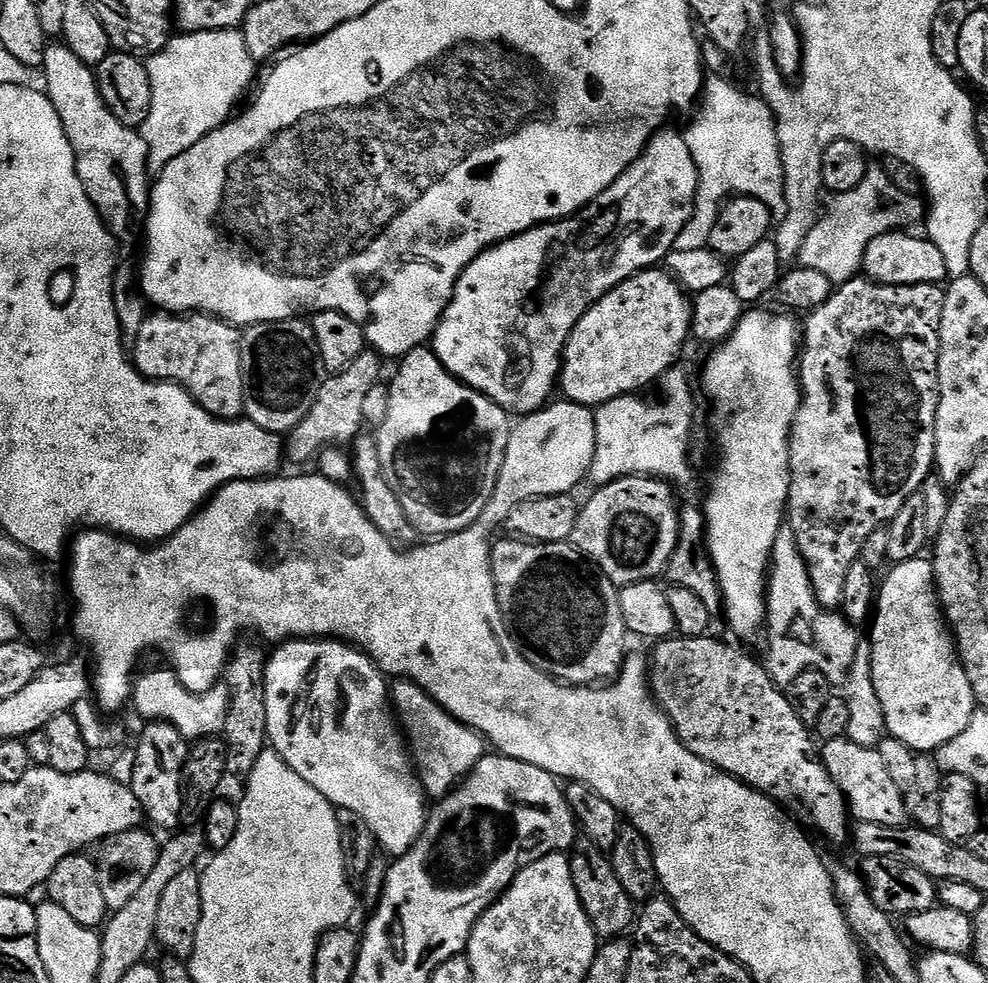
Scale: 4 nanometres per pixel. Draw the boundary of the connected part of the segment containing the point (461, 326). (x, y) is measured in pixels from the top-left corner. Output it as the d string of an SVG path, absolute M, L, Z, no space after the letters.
M661 130L652 135L638 159L606 191L598 194L598 198L591 200L576 215L567 216L565 220L552 220L548 224L539 224L536 228L531 228L522 234L512 236L509 240L495 244L492 248L487 248L482 252L478 258L474 258L474 262L470 262L470 266L464 268L463 274L456 283L452 300L446 306L446 310L436 327L436 333L432 335L430 341L433 354L442 362L442 366L446 366L446 370L455 380L462 381L466 387L482 393L483 396L489 396L494 403L505 408L509 414L516 415L517 412L517 417L520 418L527 416L530 412L539 412L553 399L552 391L555 393L558 388L560 365L564 358L564 344L570 338L576 323L611 288L616 288L622 282L626 282L632 276L635 276L636 273L644 271L645 268L655 268L661 262L667 261L669 252L676 247L678 234L682 234L682 230L686 230L686 222L690 222L690 218L694 214L698 182L700 181L698 166L690 154L687 142L684 140L684 132L680 130L678 132L668 131Z

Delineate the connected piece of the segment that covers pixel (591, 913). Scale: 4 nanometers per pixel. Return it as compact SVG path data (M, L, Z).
M583 838L577 839L576 843L570 849L568 856L570 862L570 874L574 878L574 890L578 890L578 898L590 918L592 928L600 938L620 938L625 935L624 932L633 927L634 921L638 915L638 908L622 890L622 882L614 874L614 866L609 853L603 852L594 842Z

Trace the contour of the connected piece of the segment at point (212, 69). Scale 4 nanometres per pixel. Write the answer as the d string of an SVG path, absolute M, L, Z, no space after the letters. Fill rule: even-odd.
M235 31L198 32L177 37L174 44L180 48L169 46L146 60L152 101L142 135L148 147L148 170L152 174L159 174L178 154L190 150L190 146L228 123L233 115L232 107L239 102L258 68L246 42ZM228 44L236 48L236 53L228 52Z

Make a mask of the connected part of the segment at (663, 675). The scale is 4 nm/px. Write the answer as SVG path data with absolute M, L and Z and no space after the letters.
M711 635L669 638L659 641L650 652L650 691L675 728L677 741L709 766L720 768L733 781L746 784L751 791L760 792L777 805L797 812L826 839L847 841L850 836L848 802L830 778L809 725L794 714L794 706L790 706L787 695L770 679L763 663L756 664L754 657L732 644L712 639Z

